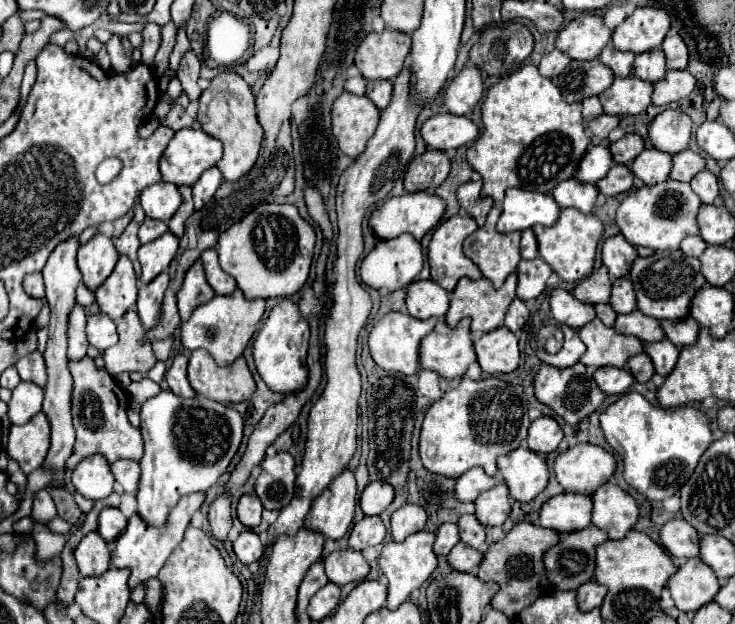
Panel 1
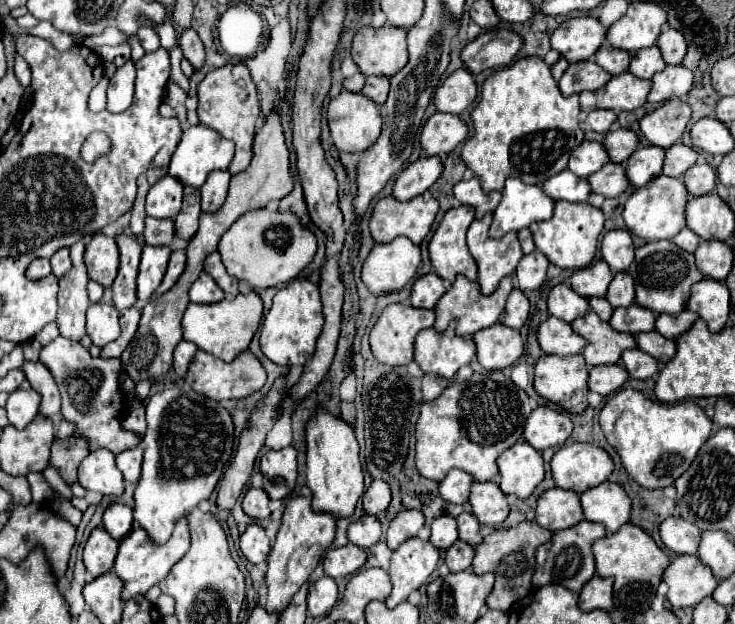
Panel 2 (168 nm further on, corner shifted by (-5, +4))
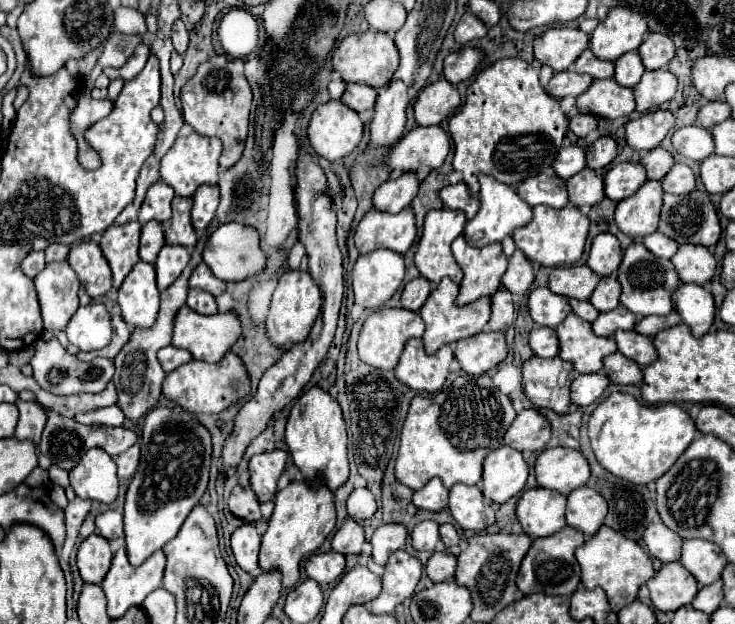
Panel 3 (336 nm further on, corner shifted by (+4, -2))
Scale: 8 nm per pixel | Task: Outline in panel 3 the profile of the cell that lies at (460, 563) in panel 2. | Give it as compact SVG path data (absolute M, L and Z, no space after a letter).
M442 549L432 553L432 557L426 563L426 573L434 583L442 581L454 581L454 571L456 571L456 555Z

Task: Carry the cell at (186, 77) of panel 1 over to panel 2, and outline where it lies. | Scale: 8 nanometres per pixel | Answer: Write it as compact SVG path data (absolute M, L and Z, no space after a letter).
M187 27L187 29L183 31L179 43L181 43L183 55L191 61L191 65L193 65L195 69L199 69L199 67L203 65L203 61L205 61L205 49L203 49L203 45L201 45L201 39L199 39L197 31L195 31L193 27Z

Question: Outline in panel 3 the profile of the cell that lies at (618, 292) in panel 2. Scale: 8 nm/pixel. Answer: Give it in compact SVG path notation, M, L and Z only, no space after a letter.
M602 277L598 287L594 289L590 303L598 309L598 311L612 311L620 305L620 283L616 277Z

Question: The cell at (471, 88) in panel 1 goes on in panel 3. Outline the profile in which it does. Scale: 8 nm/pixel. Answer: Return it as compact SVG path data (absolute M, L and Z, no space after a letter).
M440 77L436 83L428 85L418 101L414 103L414 117L418 125L440 125L442 119L448 119L460 107L458 89Z

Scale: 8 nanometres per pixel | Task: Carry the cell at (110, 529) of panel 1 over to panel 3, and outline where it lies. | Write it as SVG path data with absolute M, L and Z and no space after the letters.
M104 511L100 515L96 515L96 531L104 537L104 539L124 539L124 523L122 523L122 513L118 511Z

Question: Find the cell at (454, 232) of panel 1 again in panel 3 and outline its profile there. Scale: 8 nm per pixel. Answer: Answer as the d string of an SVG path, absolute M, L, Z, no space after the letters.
M440 209L440 211L430 211L426 215L426 221L424 221L424 233L422 233L422 239L418 243L418 249L416 249L416 267L420 269L420 273L434 285L438 285L442 281L442 277L450 277L454 283L460 283L462 281L462 269L458 267L452 251L450 251L450 245L452 241L464 231L464 225L466 225L466 217L462 211L452 211L452 209Z

